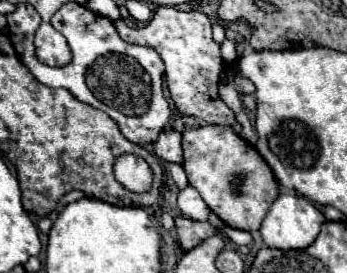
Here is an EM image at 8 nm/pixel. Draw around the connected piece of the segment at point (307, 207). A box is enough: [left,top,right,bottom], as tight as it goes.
[259,193,325,251]

